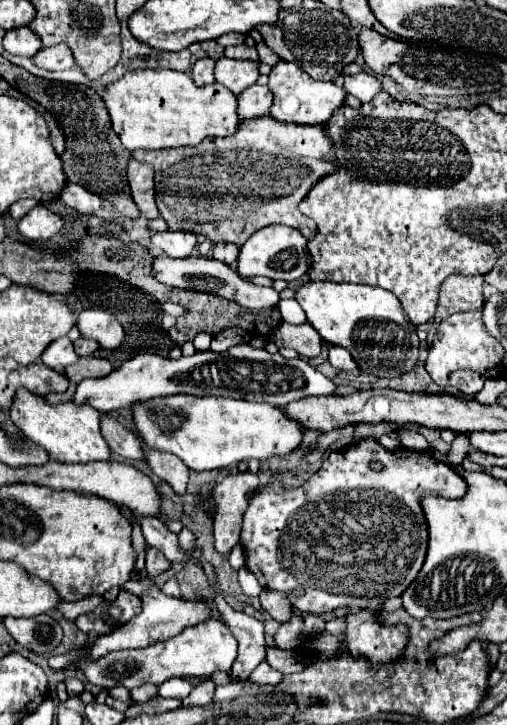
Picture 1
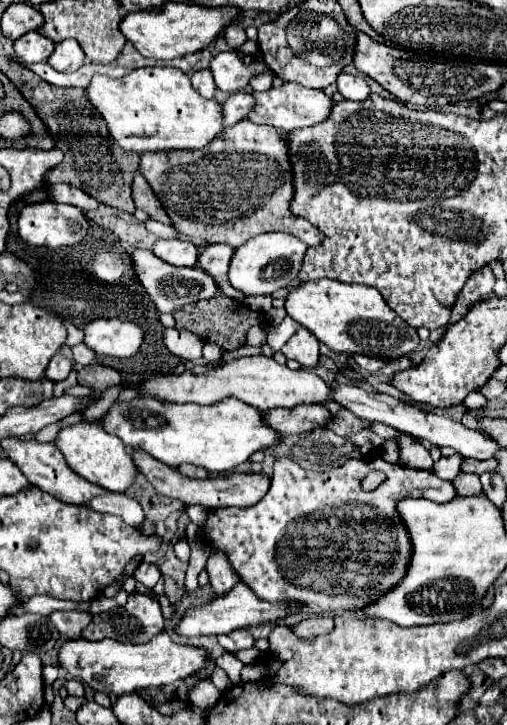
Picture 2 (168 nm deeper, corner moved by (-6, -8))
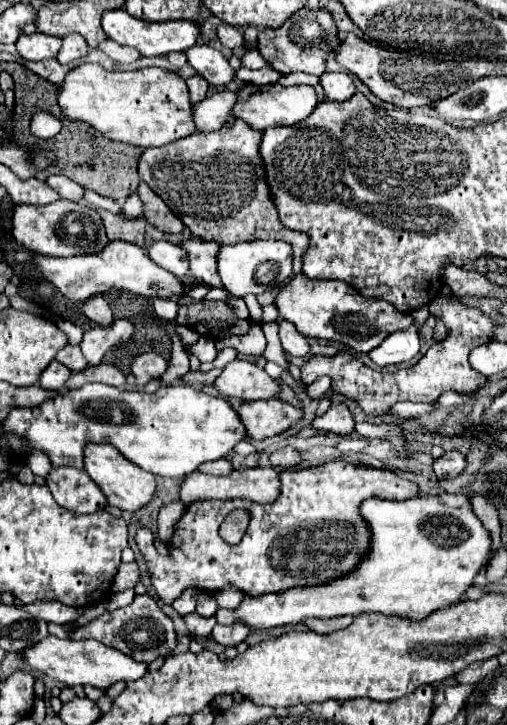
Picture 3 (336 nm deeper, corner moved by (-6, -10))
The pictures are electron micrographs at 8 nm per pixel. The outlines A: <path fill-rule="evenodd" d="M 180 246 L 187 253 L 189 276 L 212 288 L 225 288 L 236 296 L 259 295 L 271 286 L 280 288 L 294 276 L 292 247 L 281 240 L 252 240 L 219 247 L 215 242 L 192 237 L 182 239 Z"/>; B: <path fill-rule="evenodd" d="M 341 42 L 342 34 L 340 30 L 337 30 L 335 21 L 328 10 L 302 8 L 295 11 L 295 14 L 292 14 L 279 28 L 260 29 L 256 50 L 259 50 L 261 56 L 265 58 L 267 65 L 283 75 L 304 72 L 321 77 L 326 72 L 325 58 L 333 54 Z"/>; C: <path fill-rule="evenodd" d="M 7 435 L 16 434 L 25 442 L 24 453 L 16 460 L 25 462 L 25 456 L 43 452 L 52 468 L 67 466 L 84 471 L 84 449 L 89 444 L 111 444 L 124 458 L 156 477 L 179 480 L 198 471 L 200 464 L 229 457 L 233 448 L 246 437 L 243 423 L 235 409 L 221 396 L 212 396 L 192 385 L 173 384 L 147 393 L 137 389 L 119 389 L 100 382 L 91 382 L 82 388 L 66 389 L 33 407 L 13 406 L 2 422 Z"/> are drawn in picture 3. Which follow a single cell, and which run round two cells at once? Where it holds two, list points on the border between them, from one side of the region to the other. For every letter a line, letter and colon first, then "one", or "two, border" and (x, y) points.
A: two, border (220, 247), (217, 252), (216, 265), (218, 278), (223, 287)
B: one
C: one

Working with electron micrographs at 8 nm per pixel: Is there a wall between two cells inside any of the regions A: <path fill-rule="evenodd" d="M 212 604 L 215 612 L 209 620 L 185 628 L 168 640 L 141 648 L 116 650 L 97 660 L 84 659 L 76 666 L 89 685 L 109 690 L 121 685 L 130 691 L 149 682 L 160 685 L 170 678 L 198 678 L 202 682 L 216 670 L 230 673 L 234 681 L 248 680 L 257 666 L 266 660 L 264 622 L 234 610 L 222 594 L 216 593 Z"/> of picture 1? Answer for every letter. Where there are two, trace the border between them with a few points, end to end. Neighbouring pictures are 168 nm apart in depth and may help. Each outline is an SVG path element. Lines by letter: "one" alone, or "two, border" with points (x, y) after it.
A: two, border (215, 612), (219, 614), (221, 623), (237, 642), (236, 657), (231, 664), (230, 672)

